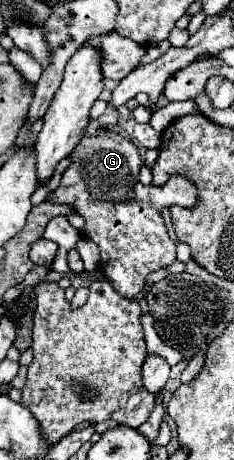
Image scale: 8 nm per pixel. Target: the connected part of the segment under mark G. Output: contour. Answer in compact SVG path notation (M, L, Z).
M116 132L106 136L82 136L80 144L72 150L72 156L78 158L66 168L62 182L56 192L50 194L50 200L72 204L74 210L84 216L86 224L82 234L98 244L102 274L122 298L132 300L144 290L148 274L176 262L176 244L170 240L164 226L162 208L182 206L182 202L194 202L195 205L199 190L182 176L178 176L176 186L144 186L138 178L138 172L144 166L138 148Z

